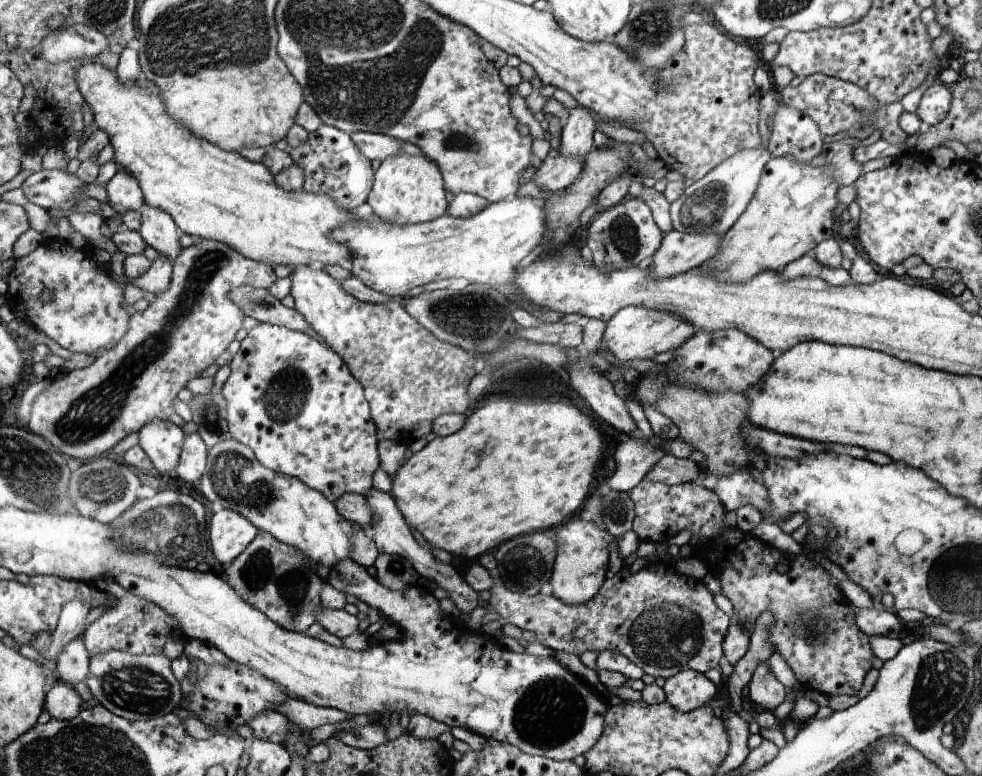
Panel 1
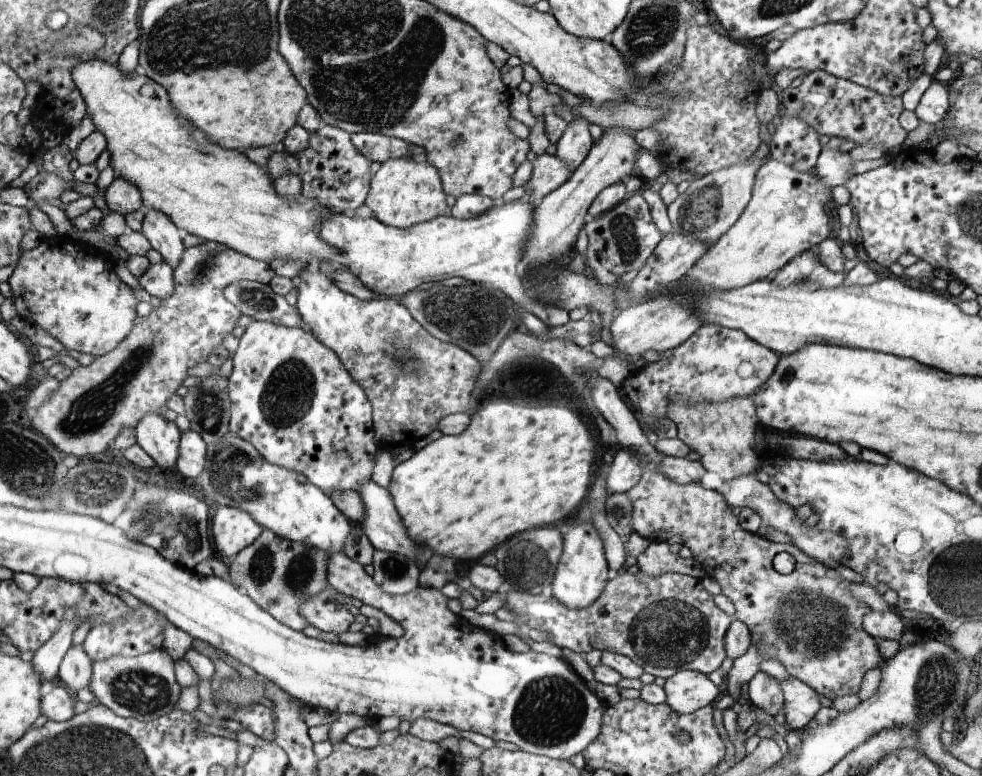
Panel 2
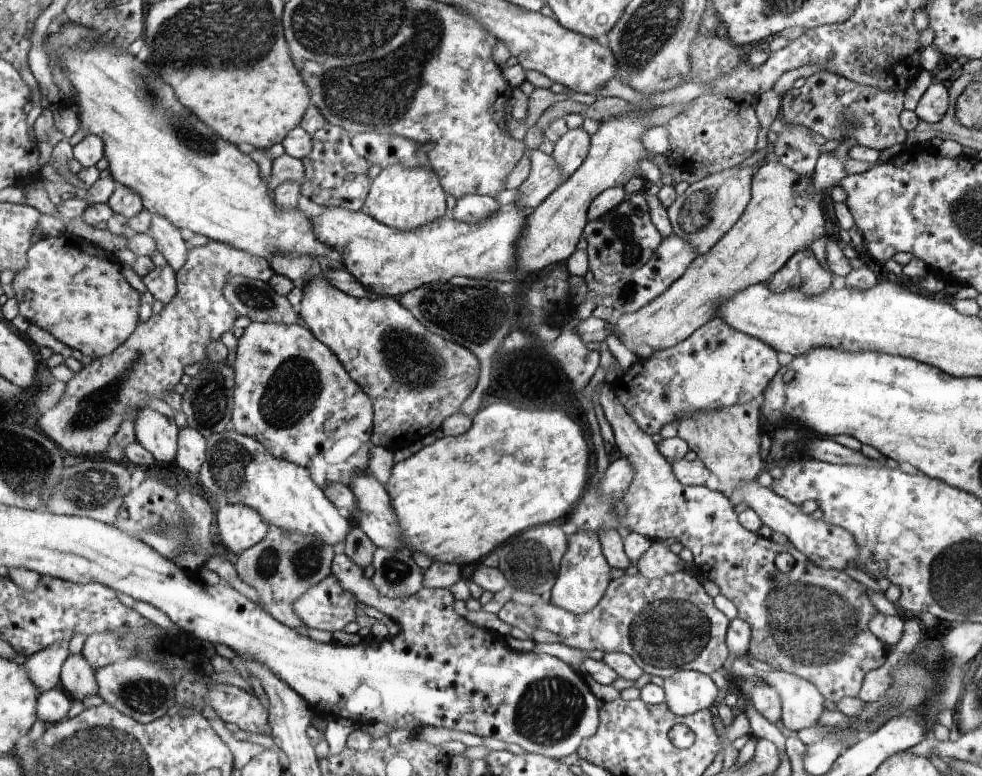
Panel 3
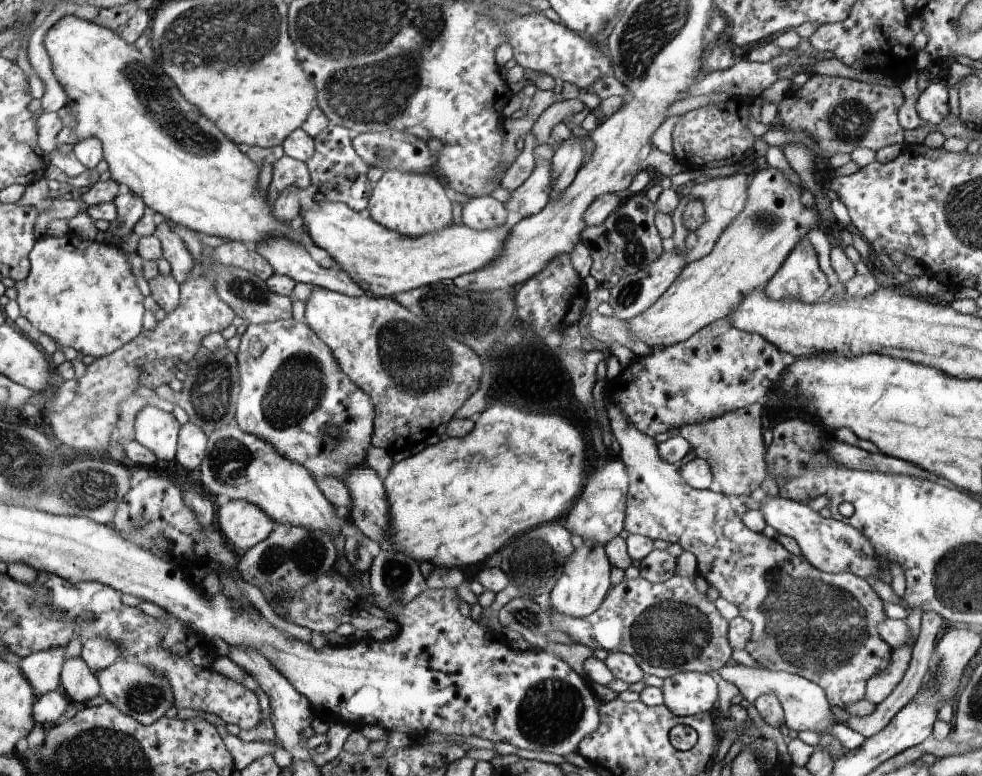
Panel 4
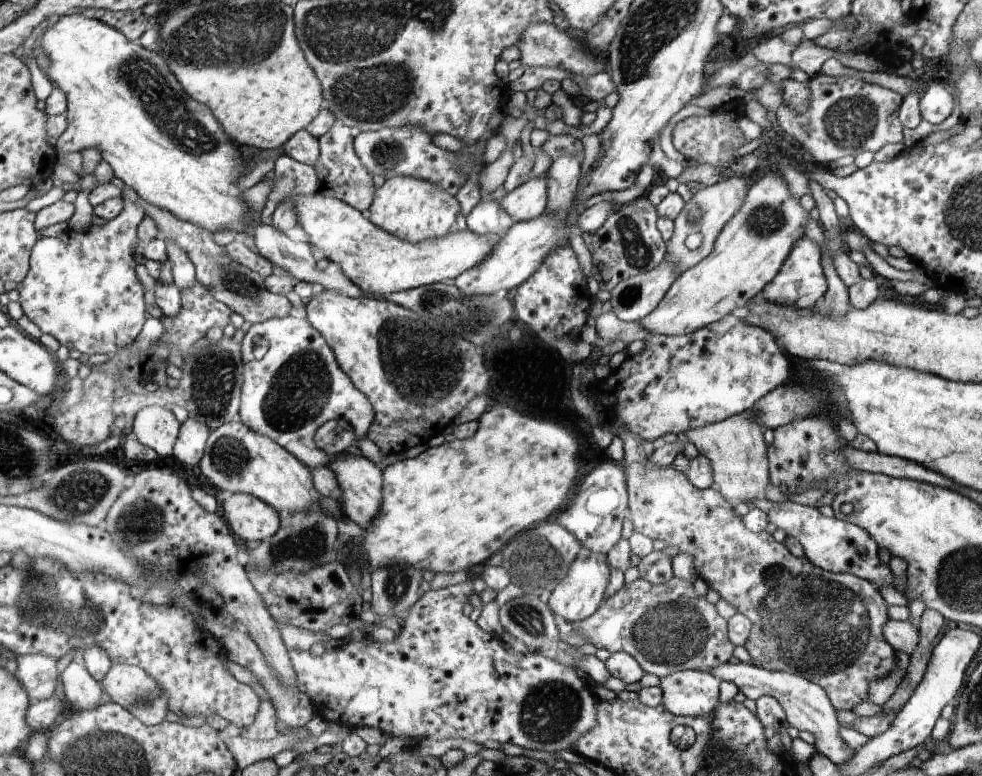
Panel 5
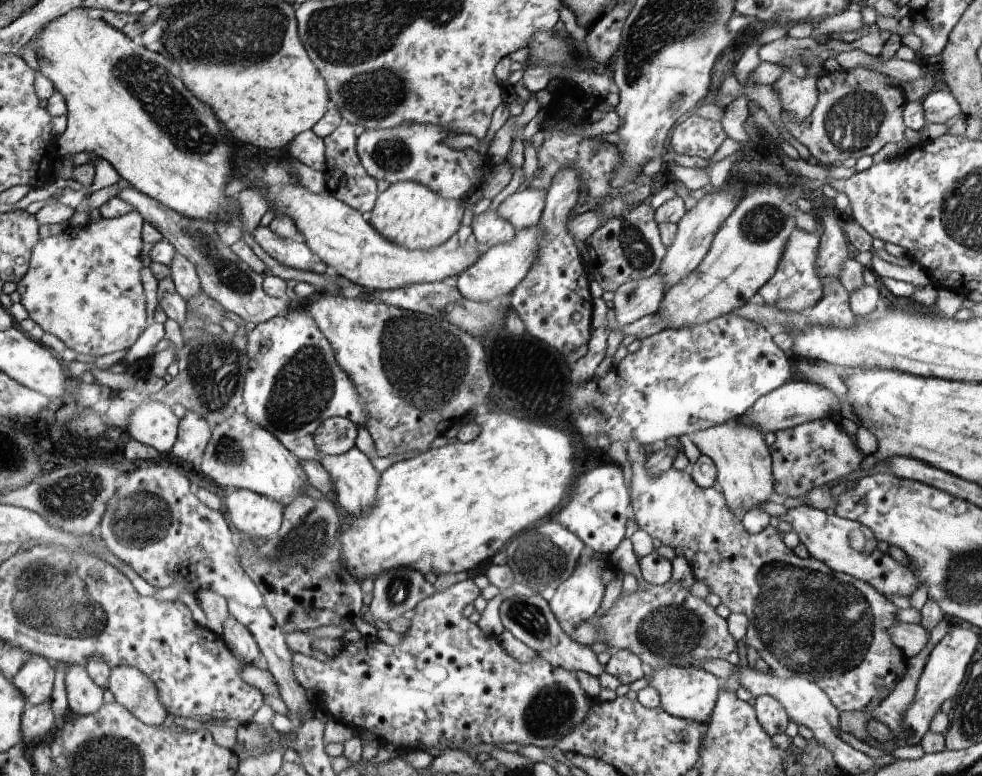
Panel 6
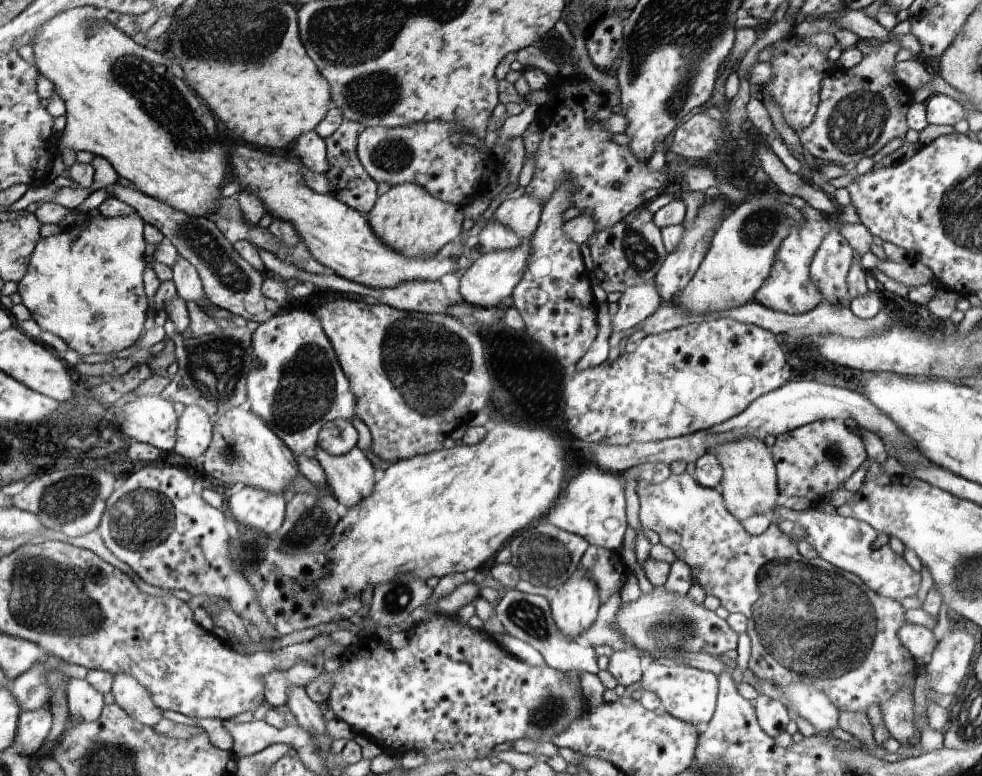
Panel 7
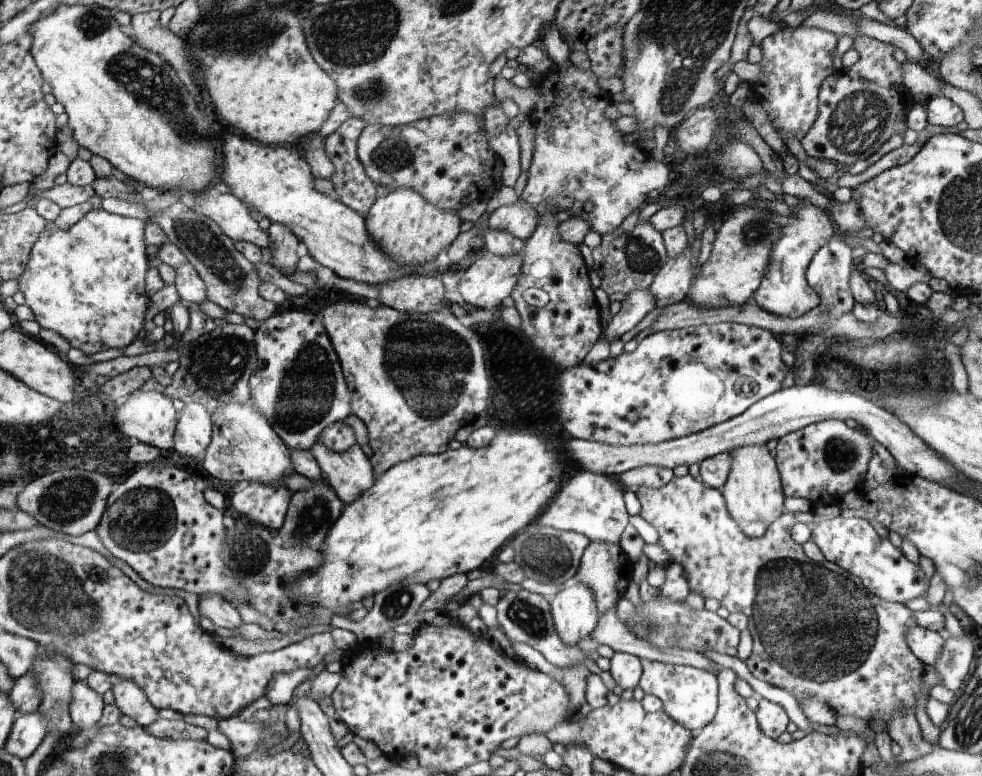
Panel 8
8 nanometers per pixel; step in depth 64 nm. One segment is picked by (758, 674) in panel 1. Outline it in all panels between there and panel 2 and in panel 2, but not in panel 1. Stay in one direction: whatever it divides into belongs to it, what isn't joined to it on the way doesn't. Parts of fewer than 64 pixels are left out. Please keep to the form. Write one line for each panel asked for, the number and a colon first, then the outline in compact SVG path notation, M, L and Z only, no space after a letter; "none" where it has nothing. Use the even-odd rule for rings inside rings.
2: M757 672L751 682L747 684L747 696L753 702L753 708L759 712L767 712L769 716L775 716L783 704L781 696L781 684L777 684L777 680L773 680L771 676L767 676L765 672Z

